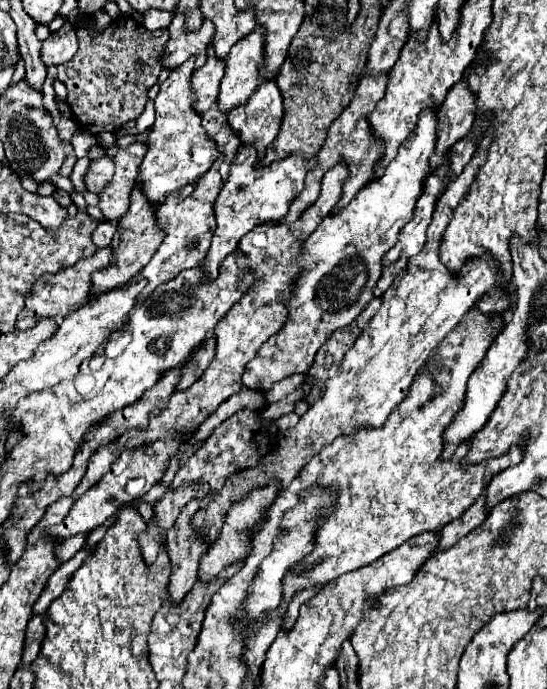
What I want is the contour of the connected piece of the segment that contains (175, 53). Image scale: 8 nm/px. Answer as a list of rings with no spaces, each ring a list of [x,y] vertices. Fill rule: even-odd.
[[[175,14],[171,24],[169,24],[169,40],[165,44],[165,50],[161,54],[161,66],[163,68],[179,68],[185,60],[189,60],[189,56],[195,58],[197,68],[201,68],[205,64],[207,58],[207,46],[211,44],[213,38],[213,24],[211,22],[203,22],[203,26],[195,32],[185,32],[185,16],[183,14]]]

